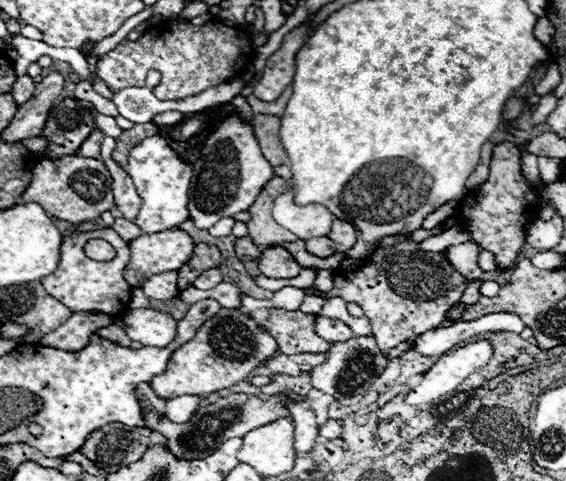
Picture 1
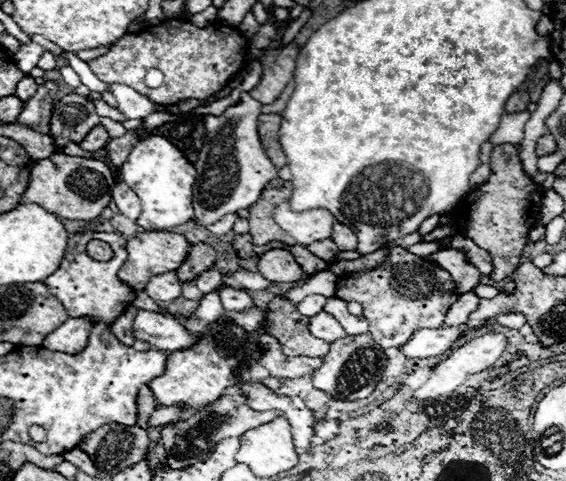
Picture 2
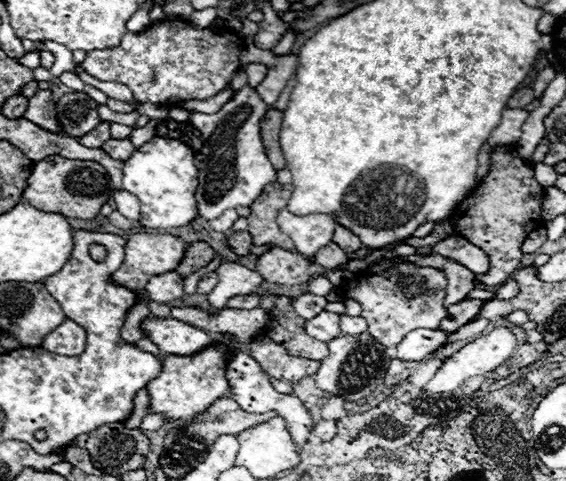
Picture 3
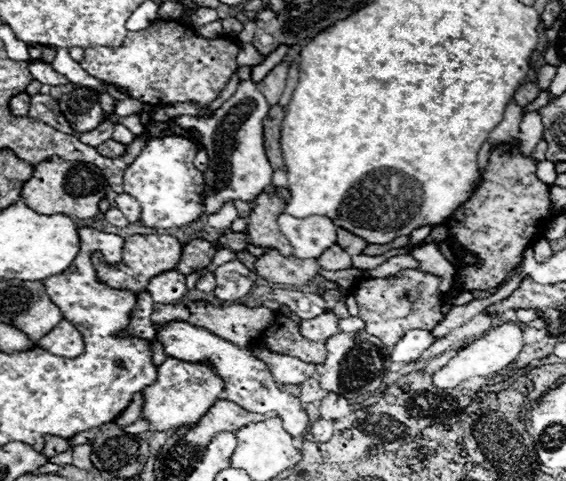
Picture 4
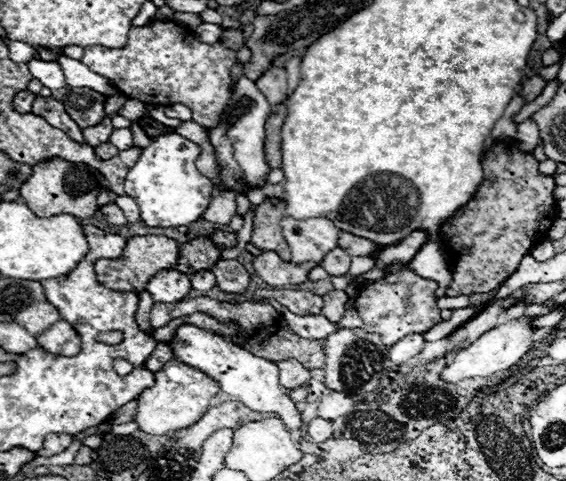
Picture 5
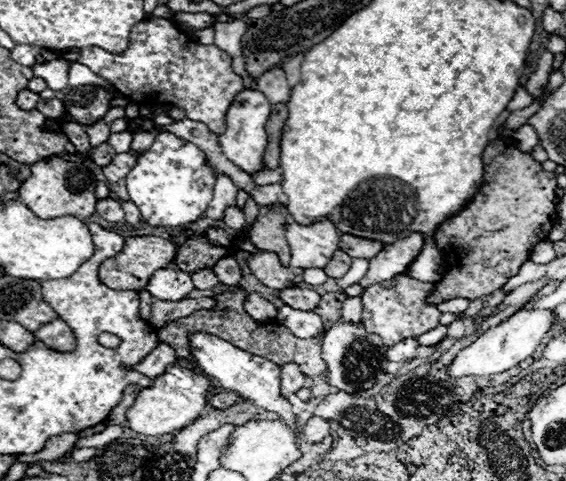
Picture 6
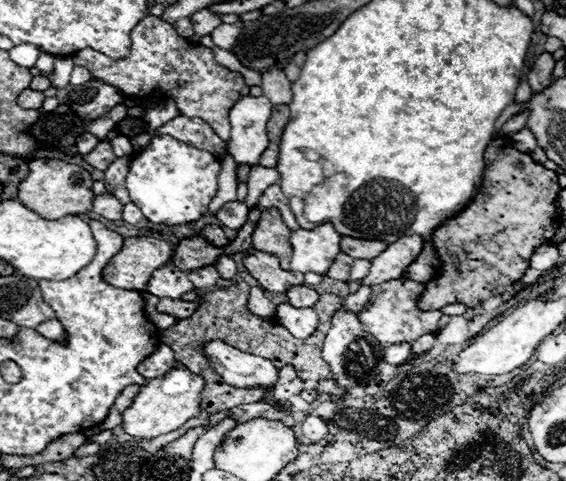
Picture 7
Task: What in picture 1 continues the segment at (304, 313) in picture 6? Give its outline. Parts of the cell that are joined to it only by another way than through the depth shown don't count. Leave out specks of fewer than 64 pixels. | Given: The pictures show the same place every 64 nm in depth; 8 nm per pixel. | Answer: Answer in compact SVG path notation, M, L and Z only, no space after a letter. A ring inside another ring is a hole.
M320 314L316 316L314 332L316 332L318 336L322 336L324 340L328 340L330 344L334 344L334 342L344 342L344 340L350 340L350 338L354 336L352 330L350 330L344 322L332 320L332 318L320 316Z

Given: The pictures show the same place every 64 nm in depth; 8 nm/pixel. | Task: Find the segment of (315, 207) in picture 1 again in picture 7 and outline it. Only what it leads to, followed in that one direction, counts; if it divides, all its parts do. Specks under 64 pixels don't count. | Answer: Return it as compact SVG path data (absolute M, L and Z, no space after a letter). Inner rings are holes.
M320 224L314 230L296 230L290 234L292 242L292 260L290 268L296 272L316 272L326 276L336 256L342 252L340 234L332 224Z

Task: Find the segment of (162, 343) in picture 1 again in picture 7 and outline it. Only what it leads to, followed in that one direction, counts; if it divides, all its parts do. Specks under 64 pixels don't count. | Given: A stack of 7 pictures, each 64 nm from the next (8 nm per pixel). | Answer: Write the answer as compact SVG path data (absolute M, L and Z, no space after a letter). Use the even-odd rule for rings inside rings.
M220 340L206 344L206 358L210 366L224 376L230 386L236 388L252 388L264 386L268 394L272 394L272 384L276 382L278 368L260 356L244 354Z

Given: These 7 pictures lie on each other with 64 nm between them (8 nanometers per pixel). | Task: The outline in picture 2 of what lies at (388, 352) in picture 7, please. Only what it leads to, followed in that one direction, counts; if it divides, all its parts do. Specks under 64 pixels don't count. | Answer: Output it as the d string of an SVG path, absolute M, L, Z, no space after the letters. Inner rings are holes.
M456 326L456 328L424 328L420 332L414 332L408 340L408 344L400 346L400 352L408 358L428 358L444 354L462 334L468 332L468 326Z

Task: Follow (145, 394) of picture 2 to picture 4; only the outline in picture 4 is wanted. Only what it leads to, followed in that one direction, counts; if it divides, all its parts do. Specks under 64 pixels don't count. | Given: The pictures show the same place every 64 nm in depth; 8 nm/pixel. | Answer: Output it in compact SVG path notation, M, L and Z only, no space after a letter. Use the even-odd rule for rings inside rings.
M136 394L134 400L132 400L132 404L114 420L114 424L118 424L118 426L128 426L128 424L136 422L136 420L140 418L140 410L142 410L142 394Z

